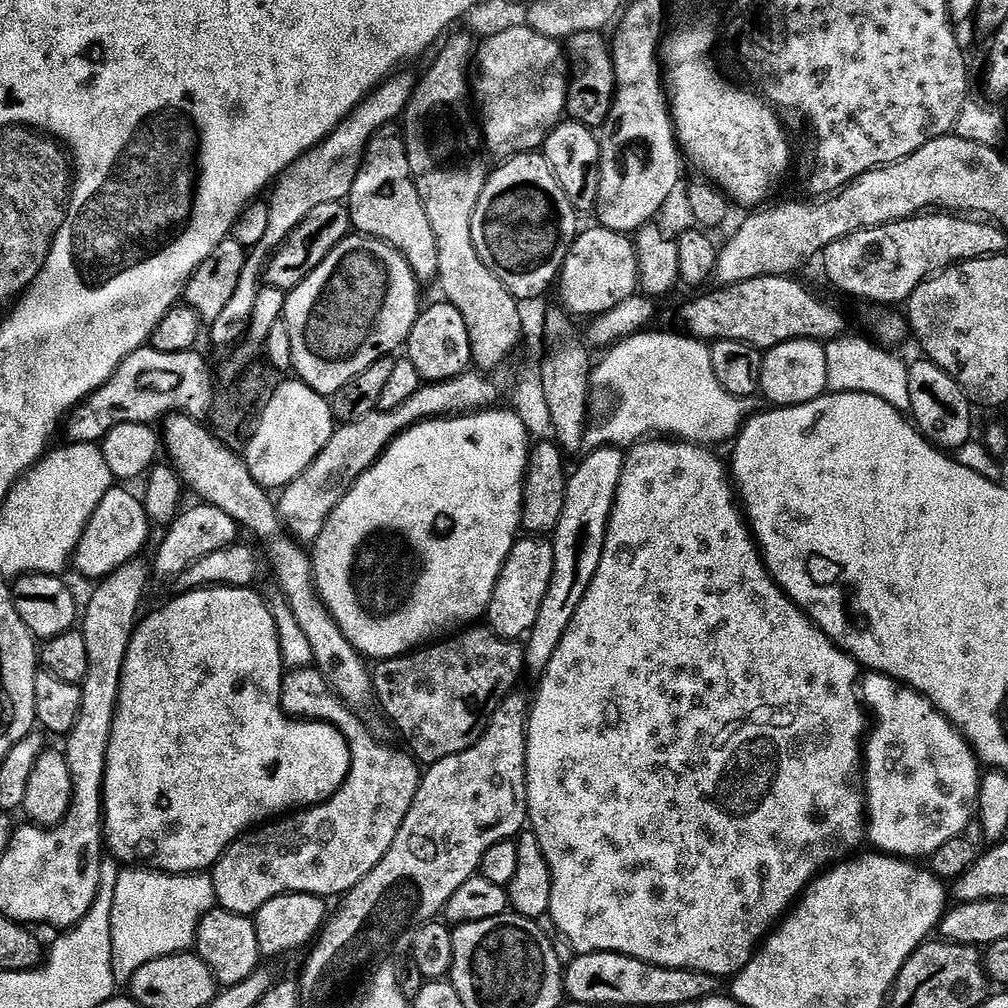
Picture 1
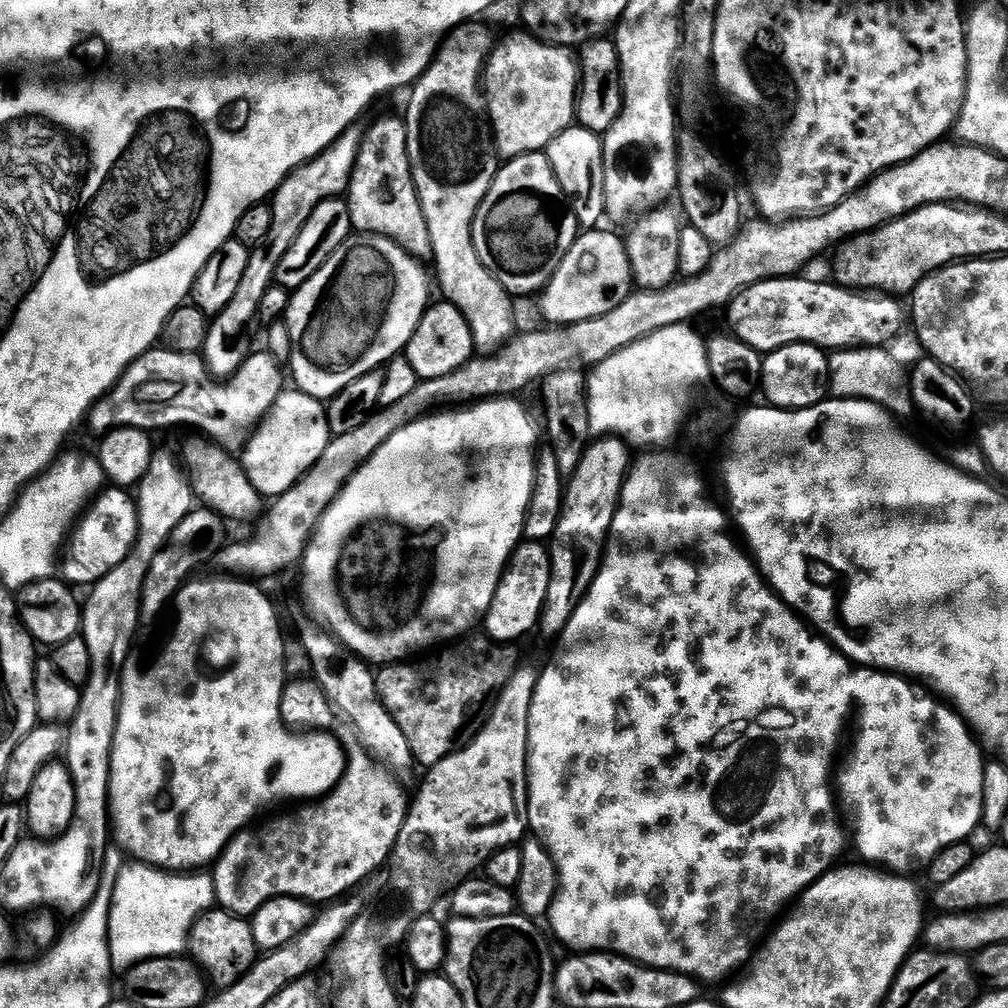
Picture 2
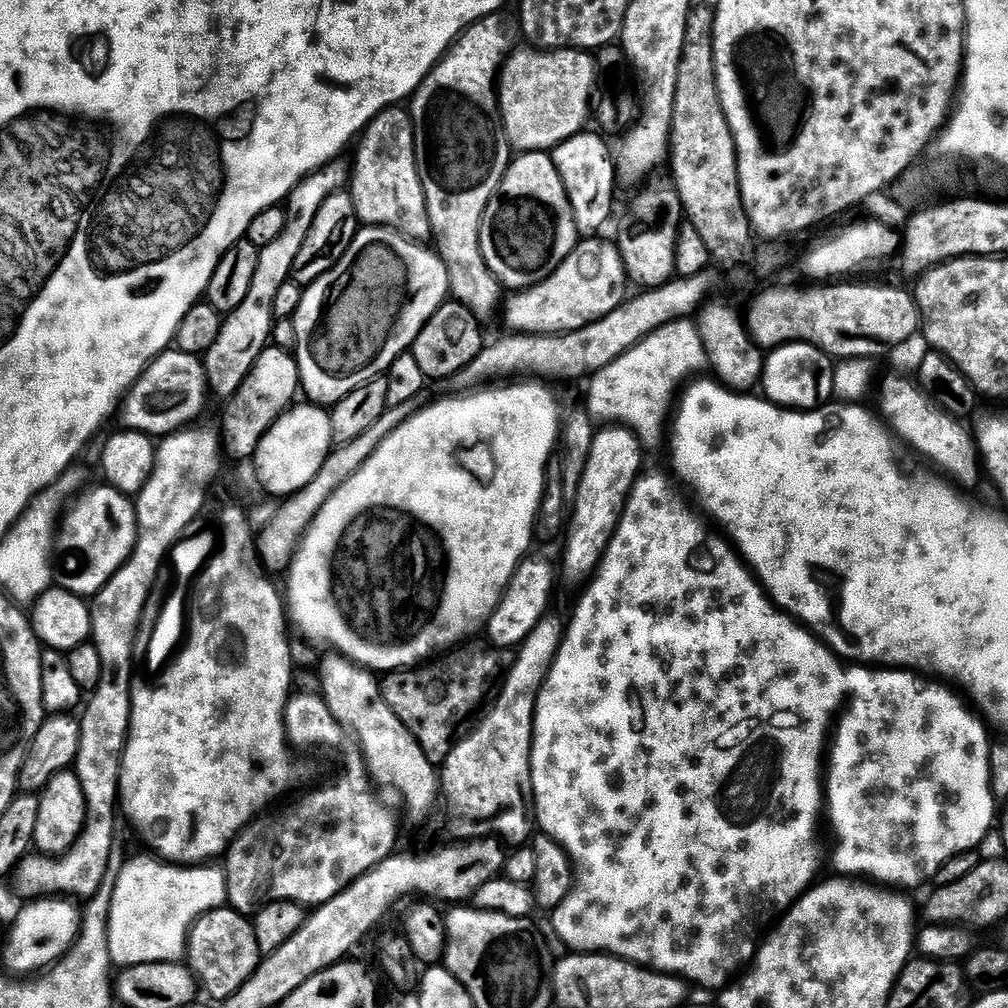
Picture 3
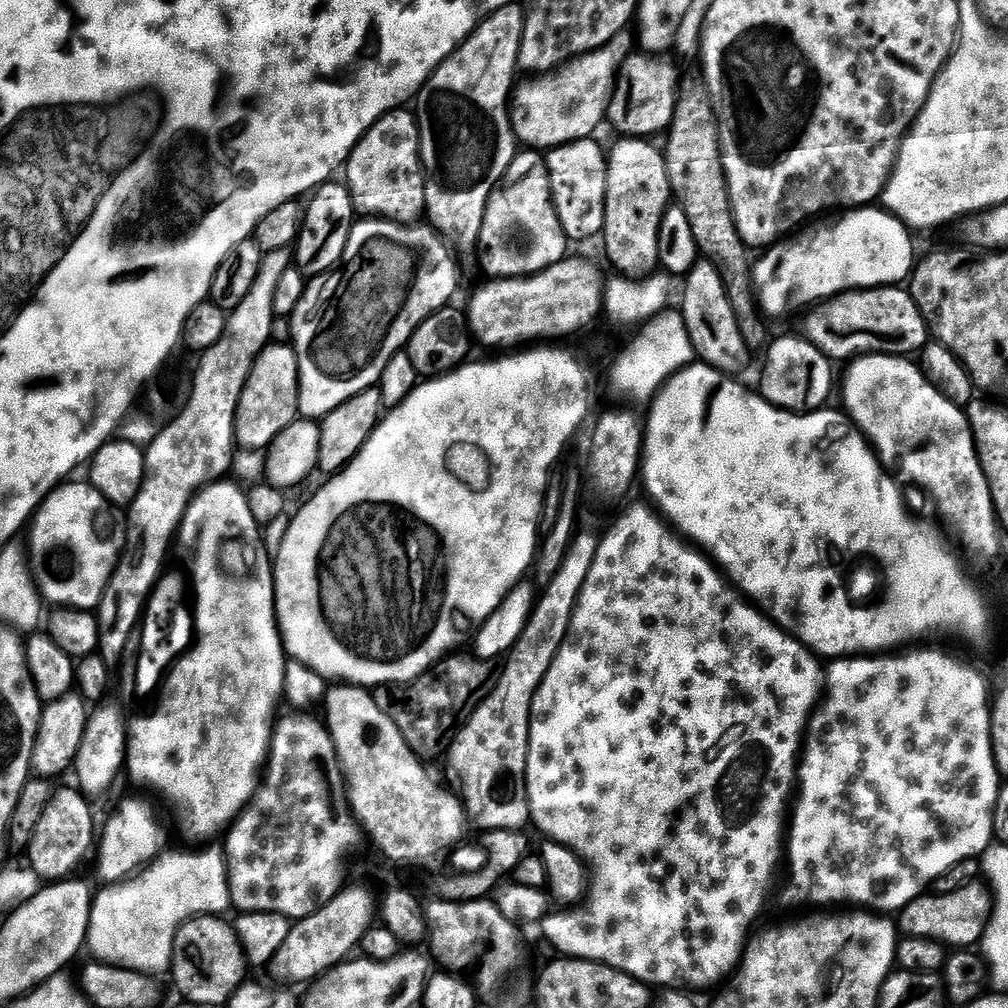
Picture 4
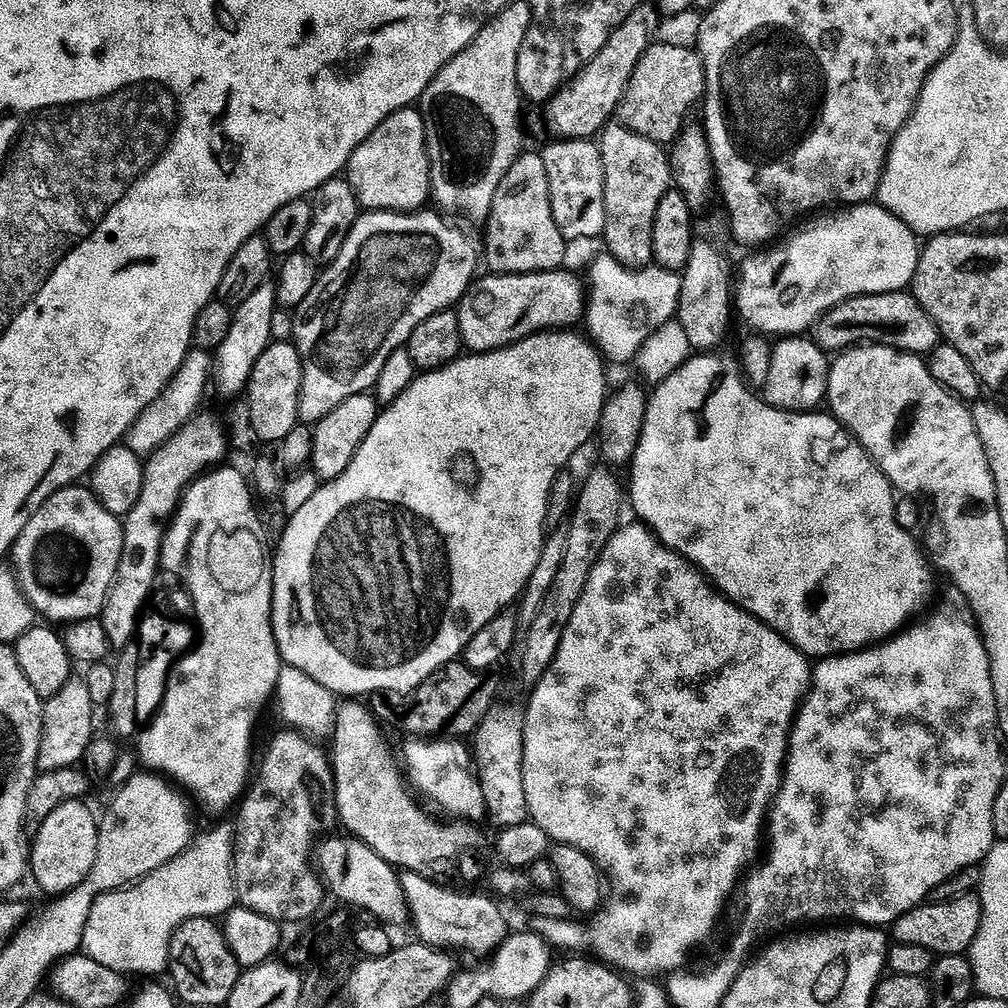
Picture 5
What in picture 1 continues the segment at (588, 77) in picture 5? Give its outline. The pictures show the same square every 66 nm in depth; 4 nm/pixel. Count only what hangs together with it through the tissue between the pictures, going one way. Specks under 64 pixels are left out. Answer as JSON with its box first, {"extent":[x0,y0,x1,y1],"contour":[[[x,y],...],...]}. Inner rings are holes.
{"extent":[470,26,570,158],"contour":[[[527,26],[494,34],[481,44],[474,52],[470,92],[478,105],[483,147],[499,158],[537,151],[566,116],[570,65],[565,49]]]}

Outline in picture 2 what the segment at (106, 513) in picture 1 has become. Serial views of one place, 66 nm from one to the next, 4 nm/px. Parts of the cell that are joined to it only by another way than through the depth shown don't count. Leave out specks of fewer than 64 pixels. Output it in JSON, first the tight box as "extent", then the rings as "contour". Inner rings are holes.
{"extent":[58,486,140,584],"contour":[[[108,486],[87,505],[74,531],[67,537],[66,547],[58,564],[59,579],[65,584],[97,584],[132,552],[132,547],[136,545],[136,533],[140,531],[140,517],[137,501],[133,497],[131,500],[128,495],[129,493],[119,486]]]}

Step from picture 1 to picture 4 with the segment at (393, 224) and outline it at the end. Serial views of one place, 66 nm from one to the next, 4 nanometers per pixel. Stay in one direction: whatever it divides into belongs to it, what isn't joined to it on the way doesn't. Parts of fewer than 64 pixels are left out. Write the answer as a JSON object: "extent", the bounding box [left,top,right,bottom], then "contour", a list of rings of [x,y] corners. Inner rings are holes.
{"extent":[346,110,425,225],"contour":[[[397,110],[387,112],[368,133],[356,143],[348,156],[346,165],[346,187],[352,195],[352,205],[364,218],[383,218],[398,224],[411,225],[419,216],[425,215],[424,207],[424,166],[420,162],[420,131],[416,125],[416,117],[411,111]]]}

